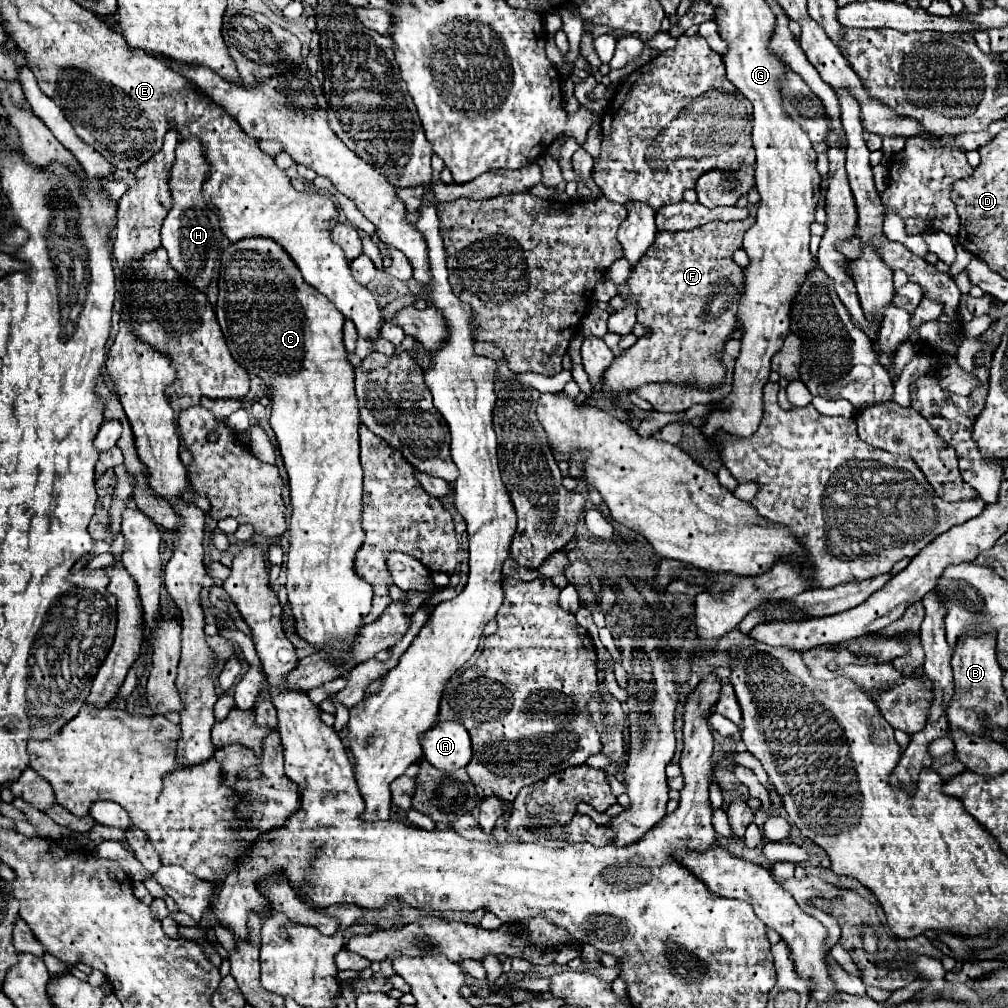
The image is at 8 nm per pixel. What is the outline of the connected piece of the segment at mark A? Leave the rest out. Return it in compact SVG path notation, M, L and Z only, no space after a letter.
M456 721L436 723L422 735L424 759L444 773L452 773L468 765L472 757L472 743L468 731Z

